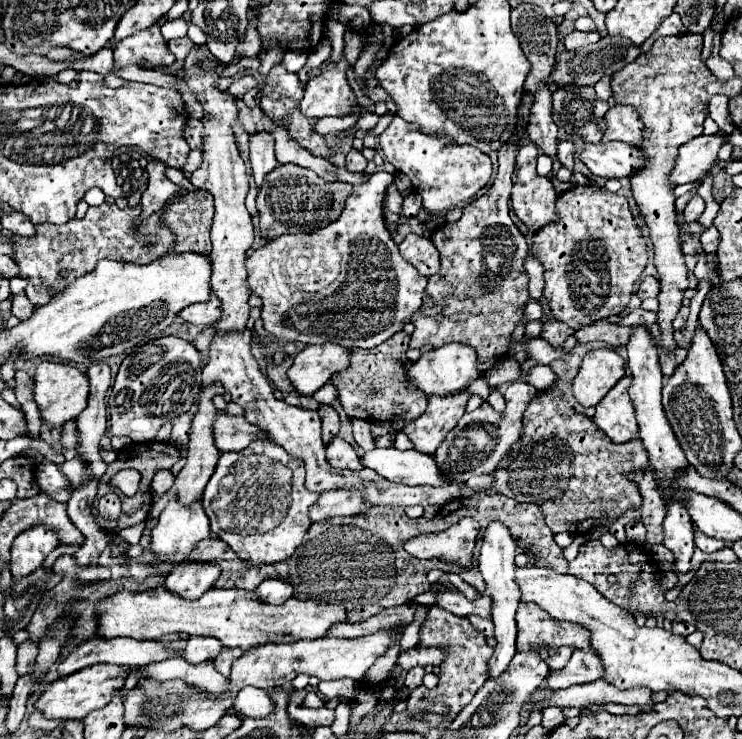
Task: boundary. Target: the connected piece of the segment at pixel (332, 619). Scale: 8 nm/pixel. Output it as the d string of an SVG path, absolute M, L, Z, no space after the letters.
M153 588L145 592L119 590L97 604L97 636L111 638L135 638L135 640L159 640L167 634L201 634L215 636L223 646L231 648L257 648L283 638L293 640L317 640L323 638L331 626L347 622L347 610L343 604L317 604L313 600L289 598L281 606L265 604L255 592L247 590L219 590L211 588L199 600L181 600L165 588Z

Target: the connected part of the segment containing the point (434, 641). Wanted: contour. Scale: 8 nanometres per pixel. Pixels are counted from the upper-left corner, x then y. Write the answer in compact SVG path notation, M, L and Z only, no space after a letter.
M437 606L429 608L427 620L423 622L423 626L419 630L419 640L421 640L421 644L431 644L431 646L445 648L447 658L441 666L439 684L433 690L427 690L425 686L419 686L409 694L409 698L407 698L407 716L409 718L419 718L423 712L429 710L425 706L425 700L433 700L433 702L445 704L449 708L449 716L455 718L457 712L461 712L469 704L469 700L475 696L475 692L489 678L487 664L489 664L489 658L493 656L493 648L487 646L485 636L479 630L475 630L467 618L453 616L451 612L445 612Z

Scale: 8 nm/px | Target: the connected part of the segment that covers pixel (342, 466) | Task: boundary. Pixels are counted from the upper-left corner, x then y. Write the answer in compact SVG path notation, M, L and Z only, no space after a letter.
M333 438L333 442L327 446L327 462L331 464L331 468L339 468L339 470L361 470L363 468L353 446L341 438Z

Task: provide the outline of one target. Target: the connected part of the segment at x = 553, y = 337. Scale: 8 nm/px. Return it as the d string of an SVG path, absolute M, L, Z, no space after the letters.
M541 300L543 304L543 338L547 338L547 342L555 348L563 346L565 344L565 338L567 336L573 336L575 332L571 328L565 328L561 322L557 320L549 320L547 314L549 314L549 306L547 306L547 300Z

